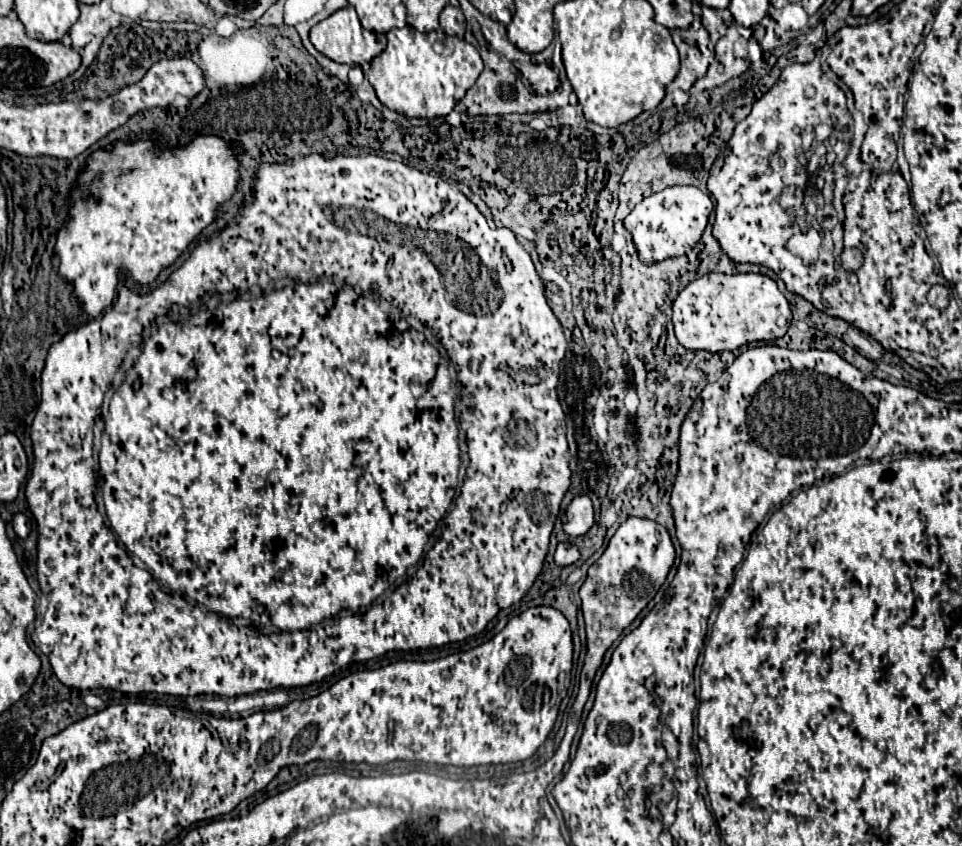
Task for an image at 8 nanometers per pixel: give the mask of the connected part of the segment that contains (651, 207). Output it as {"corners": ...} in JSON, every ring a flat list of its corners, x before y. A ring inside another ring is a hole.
{"corners":[[674,185,660,193,646,197,638,203,624,219,624,229,630,231,634,247,642,263,658,263,670,257,686,255,702,237,706,229,708,215,712,213,714,205,710,197,694,185]]}

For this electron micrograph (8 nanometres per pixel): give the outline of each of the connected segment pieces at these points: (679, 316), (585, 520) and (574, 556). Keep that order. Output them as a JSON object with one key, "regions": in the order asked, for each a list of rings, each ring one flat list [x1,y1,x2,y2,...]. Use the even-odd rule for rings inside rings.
{"regions":[[[708,273,688,283,674,301,674,331,686,349,732,351,750,341,776,341,786,335,792,311,776,281,758,273]],[[586,495,574,497,572,503,566,509,562,527,570,537,578,537,584,535,590,527,594,525,594,509,592,509,592,501]],[[558,543,556,547,556,553,554,553,554,561,556,565,564,567,564,565,572,565,580,559,580,553,578,553,578,547,574,543]]]}

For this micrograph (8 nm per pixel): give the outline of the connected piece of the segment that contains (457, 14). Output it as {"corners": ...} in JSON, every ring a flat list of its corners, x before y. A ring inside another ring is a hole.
{"corners":[[444,7,444,11,440,13,440,27,444,29,446,35,454,35,454,37,462,37,466,23,464,23,464,15,458,7]]}

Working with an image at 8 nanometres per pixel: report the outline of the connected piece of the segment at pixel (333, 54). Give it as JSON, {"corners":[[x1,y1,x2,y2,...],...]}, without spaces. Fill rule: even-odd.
{"corners":[[354,7,338,9,330,17,320,21,318,25,314,25,310,29,310,41,322,55,326,55,328,59,332,59,336,63,346,65,362,65,370,62,387,46,386,33,376,33,376,31,368,31,366,27,362,27]]}

